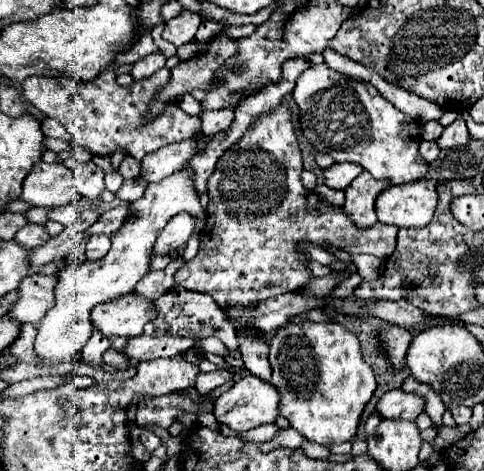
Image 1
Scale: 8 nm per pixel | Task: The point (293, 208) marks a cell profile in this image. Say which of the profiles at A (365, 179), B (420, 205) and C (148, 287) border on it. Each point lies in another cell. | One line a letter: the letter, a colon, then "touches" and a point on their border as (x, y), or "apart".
A: touches (353, 220)
B: touches (388, 224)
C: touches (175, 272)

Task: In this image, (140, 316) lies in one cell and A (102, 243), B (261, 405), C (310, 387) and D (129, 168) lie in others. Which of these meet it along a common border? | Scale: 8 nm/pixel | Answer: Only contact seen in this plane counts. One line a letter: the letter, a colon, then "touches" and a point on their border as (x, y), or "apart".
A: apart
B: apart
C: apart
D: apart

